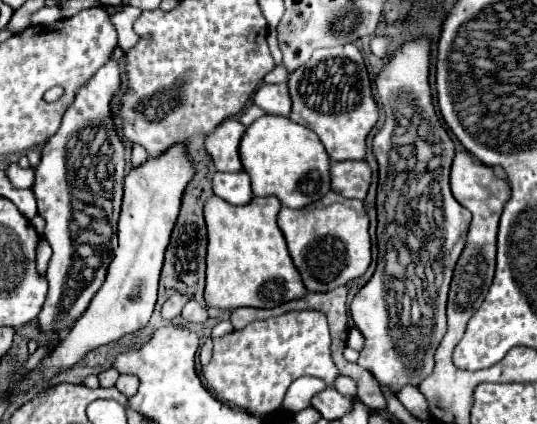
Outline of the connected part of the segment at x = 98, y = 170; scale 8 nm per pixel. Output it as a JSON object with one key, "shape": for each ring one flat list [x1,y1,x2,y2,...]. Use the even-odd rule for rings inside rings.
{"shape":[[108,61,86,85,78,89,78,95,68,107,60,129,52,135,44,149,42,161,36,167,36,181,32,191,38,201,38,213,46,219,44,237,52,247,52,259,46,271,50,289,42,311,36,317,40,331,64,331,70,329,76,319,86,311,90,299,102,287,112,253,116,249,116,223,122,201,124,179,124,145,114,131,110,117,110,99,120,89,120,67,116,61],[78,245,94,247,94,263,84,263,78,253]]}

